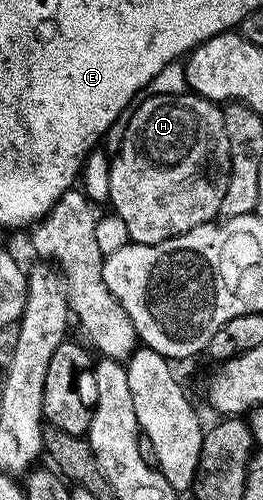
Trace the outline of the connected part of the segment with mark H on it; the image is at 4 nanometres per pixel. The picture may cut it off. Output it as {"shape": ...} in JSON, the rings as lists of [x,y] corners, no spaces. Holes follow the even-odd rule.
{"shape":[[[193,93],[151,95],[134,107],[123,143],[110,164],[108,200],[113,214],[128,225],[131,240],[159,243],[211,222],[221,212],[230,176],[222,112],[217,102]],[[126,179],[134,179],[136,187],[124,187]],[[136,189],[142,193],[124,193]]]}

